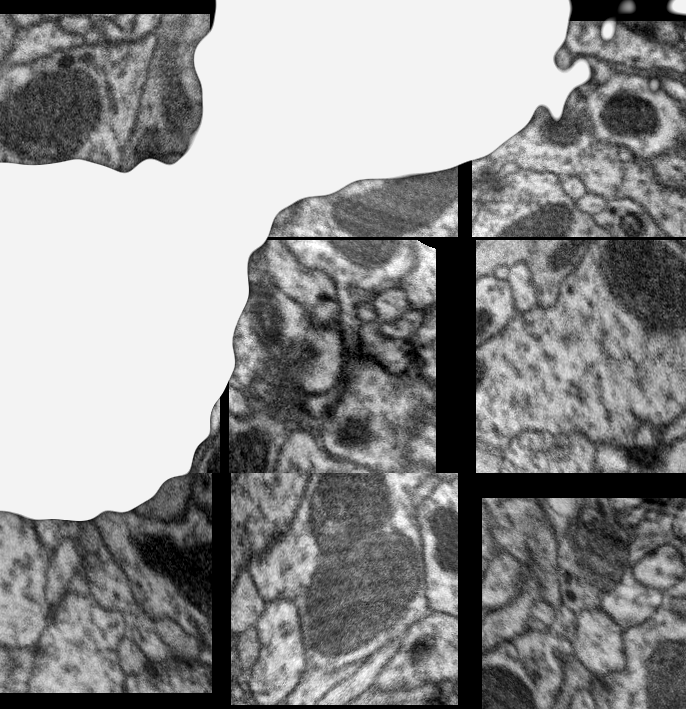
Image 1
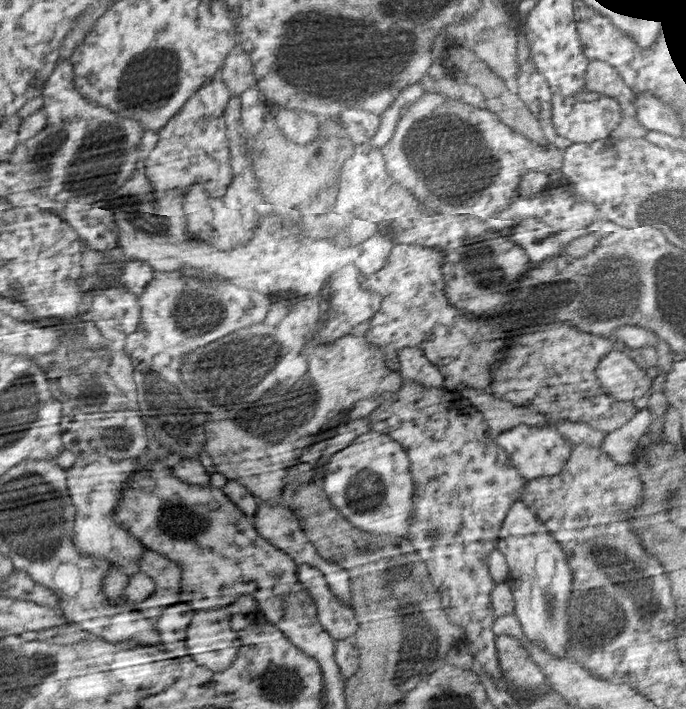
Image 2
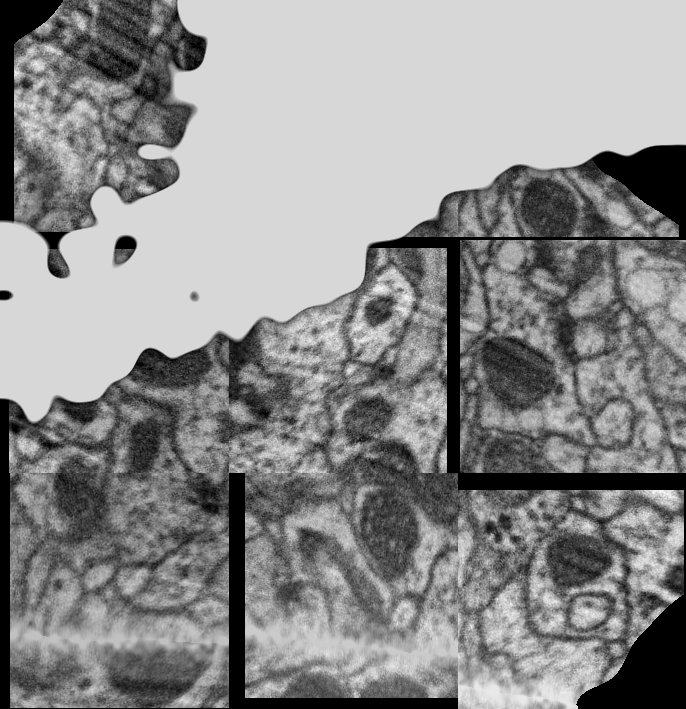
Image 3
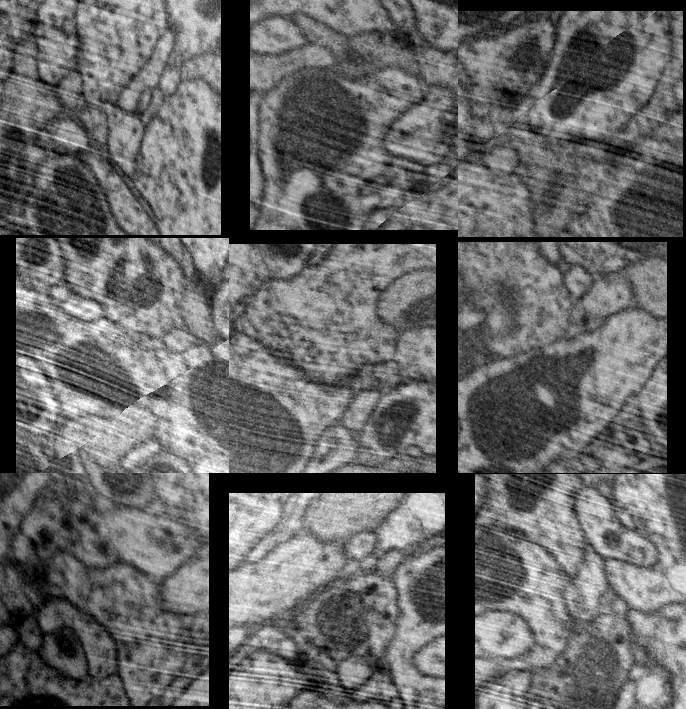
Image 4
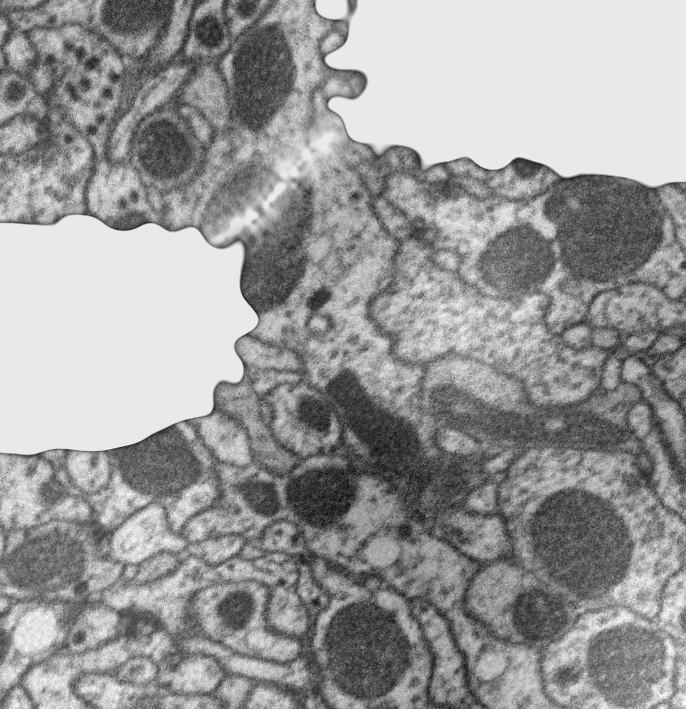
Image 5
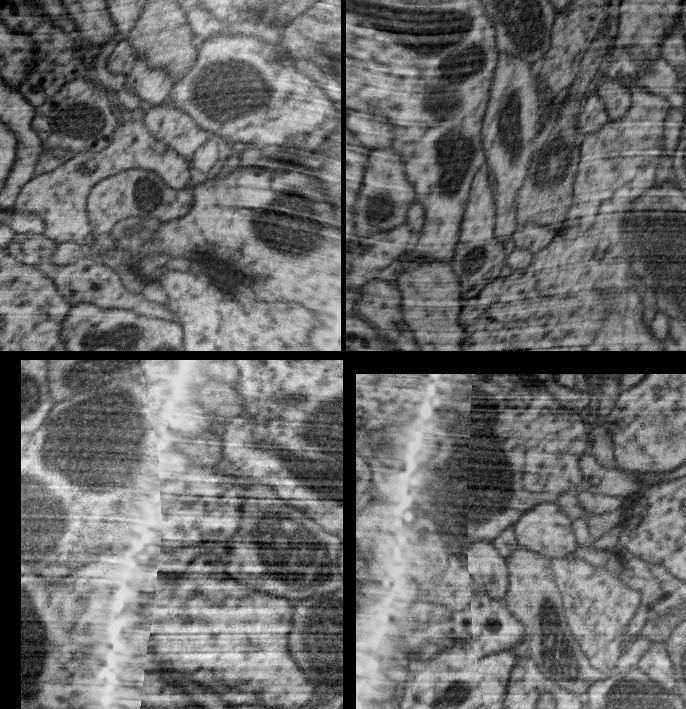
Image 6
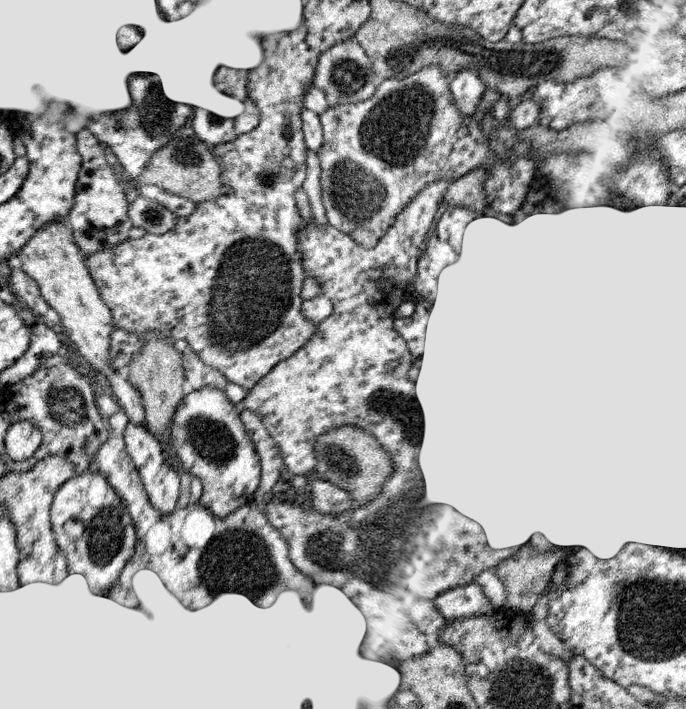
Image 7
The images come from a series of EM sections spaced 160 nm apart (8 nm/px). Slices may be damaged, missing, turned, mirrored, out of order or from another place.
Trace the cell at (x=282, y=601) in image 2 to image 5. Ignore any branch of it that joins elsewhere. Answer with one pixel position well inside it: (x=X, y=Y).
(x=158, y=456)

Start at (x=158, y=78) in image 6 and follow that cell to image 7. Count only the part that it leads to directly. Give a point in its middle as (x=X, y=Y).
(x=133, y=404)

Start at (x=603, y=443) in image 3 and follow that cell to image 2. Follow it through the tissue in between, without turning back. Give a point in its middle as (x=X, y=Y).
(x=96, y=484)

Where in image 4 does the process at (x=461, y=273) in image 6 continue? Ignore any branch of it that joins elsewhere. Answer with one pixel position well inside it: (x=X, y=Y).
(x=154, y=545)

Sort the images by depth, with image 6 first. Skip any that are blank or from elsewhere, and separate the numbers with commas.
6, 7, 4, 5, 1, 3, 2

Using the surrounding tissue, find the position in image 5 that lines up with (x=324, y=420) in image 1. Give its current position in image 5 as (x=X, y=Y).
(x=110, y=73)

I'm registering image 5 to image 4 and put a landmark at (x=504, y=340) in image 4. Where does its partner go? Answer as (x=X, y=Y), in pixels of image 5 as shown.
(x=401, y=459)

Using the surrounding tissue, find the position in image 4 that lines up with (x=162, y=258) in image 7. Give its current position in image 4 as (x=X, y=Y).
(x=173, y=484)

